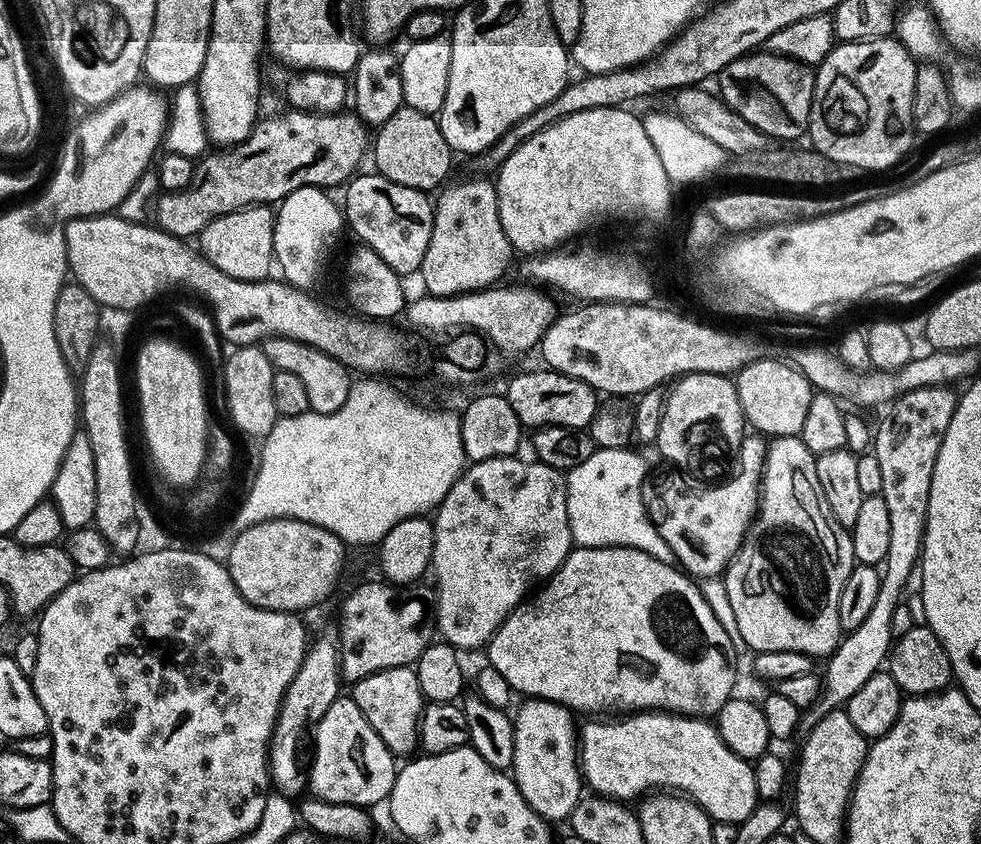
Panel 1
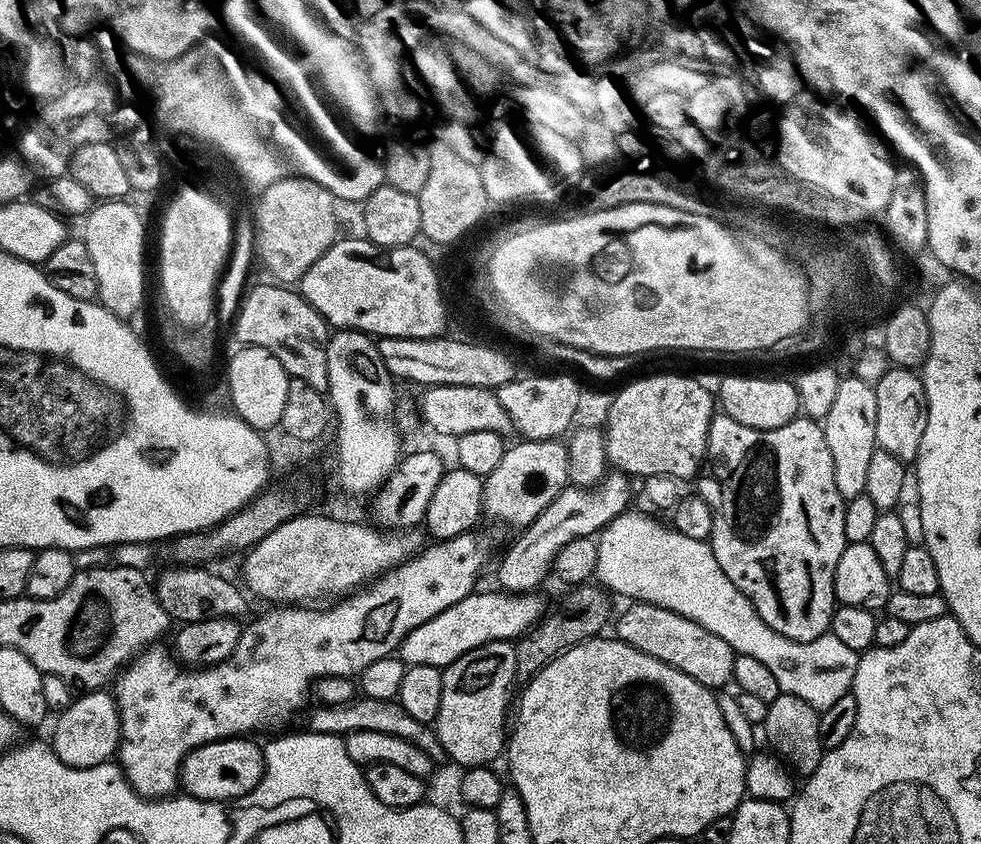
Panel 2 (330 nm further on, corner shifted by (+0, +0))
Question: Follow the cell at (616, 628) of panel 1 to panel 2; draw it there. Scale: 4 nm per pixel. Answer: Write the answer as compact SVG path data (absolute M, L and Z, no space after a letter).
M473 591L472 595L462 598L462 602L454 602L442 614L430 618L430 622L422 622L400 644L398 655L405 665L434 666L441 670L448 667L462 654L495 640L515 641L532 628L546 612L544 600L535 591L531 592L496 592Z

